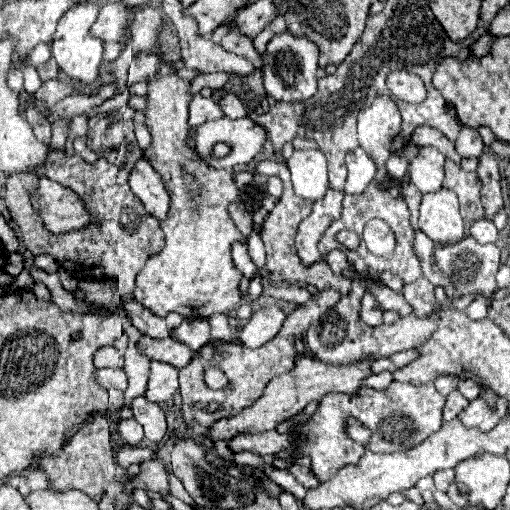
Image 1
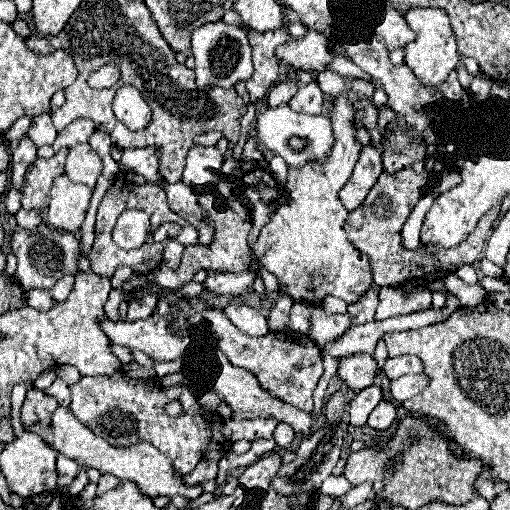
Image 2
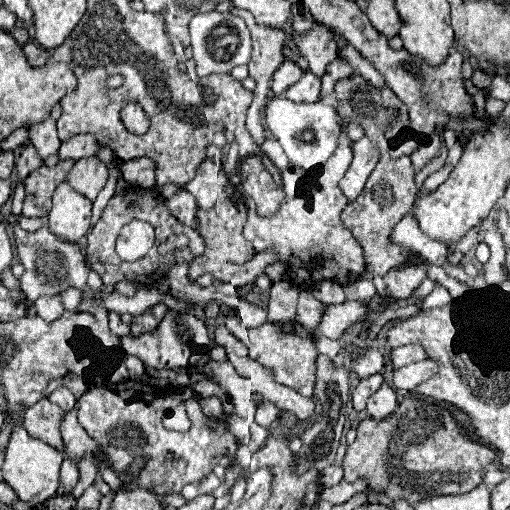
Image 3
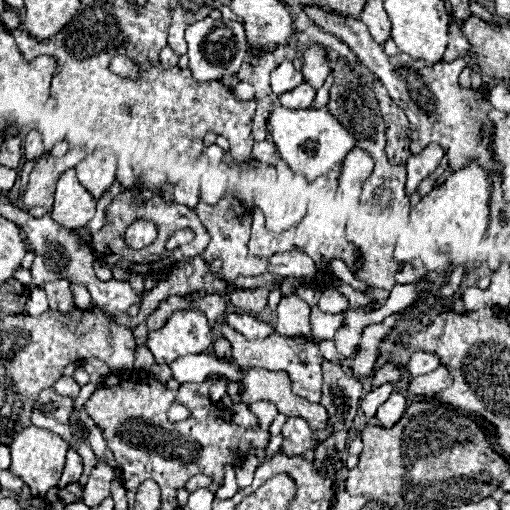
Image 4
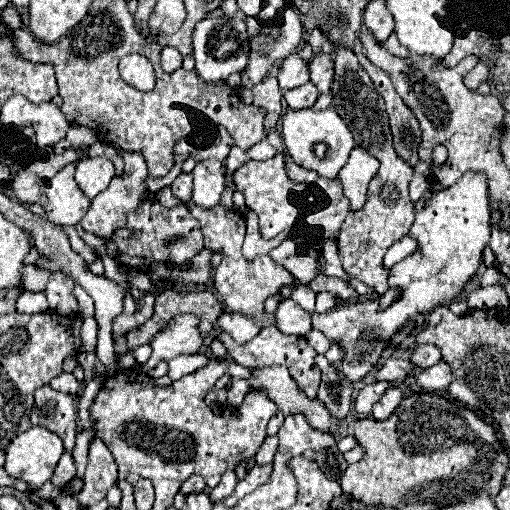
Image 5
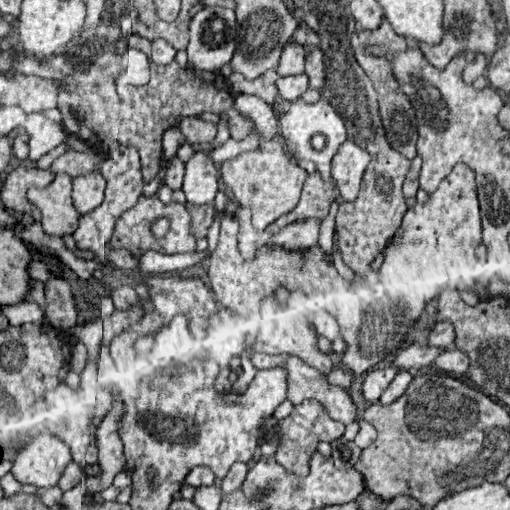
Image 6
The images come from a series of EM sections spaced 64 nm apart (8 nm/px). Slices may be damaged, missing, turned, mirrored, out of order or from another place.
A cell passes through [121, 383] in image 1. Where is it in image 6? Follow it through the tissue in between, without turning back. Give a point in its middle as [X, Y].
[443, 335]

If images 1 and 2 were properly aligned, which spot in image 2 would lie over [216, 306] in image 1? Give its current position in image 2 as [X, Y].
[293, 297]

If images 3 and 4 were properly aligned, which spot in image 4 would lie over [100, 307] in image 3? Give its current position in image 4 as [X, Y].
[103, 298]

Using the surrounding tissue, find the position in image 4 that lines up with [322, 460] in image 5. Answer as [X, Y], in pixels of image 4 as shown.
[327, 461]

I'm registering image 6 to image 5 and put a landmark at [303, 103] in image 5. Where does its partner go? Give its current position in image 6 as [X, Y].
[296, 96]

